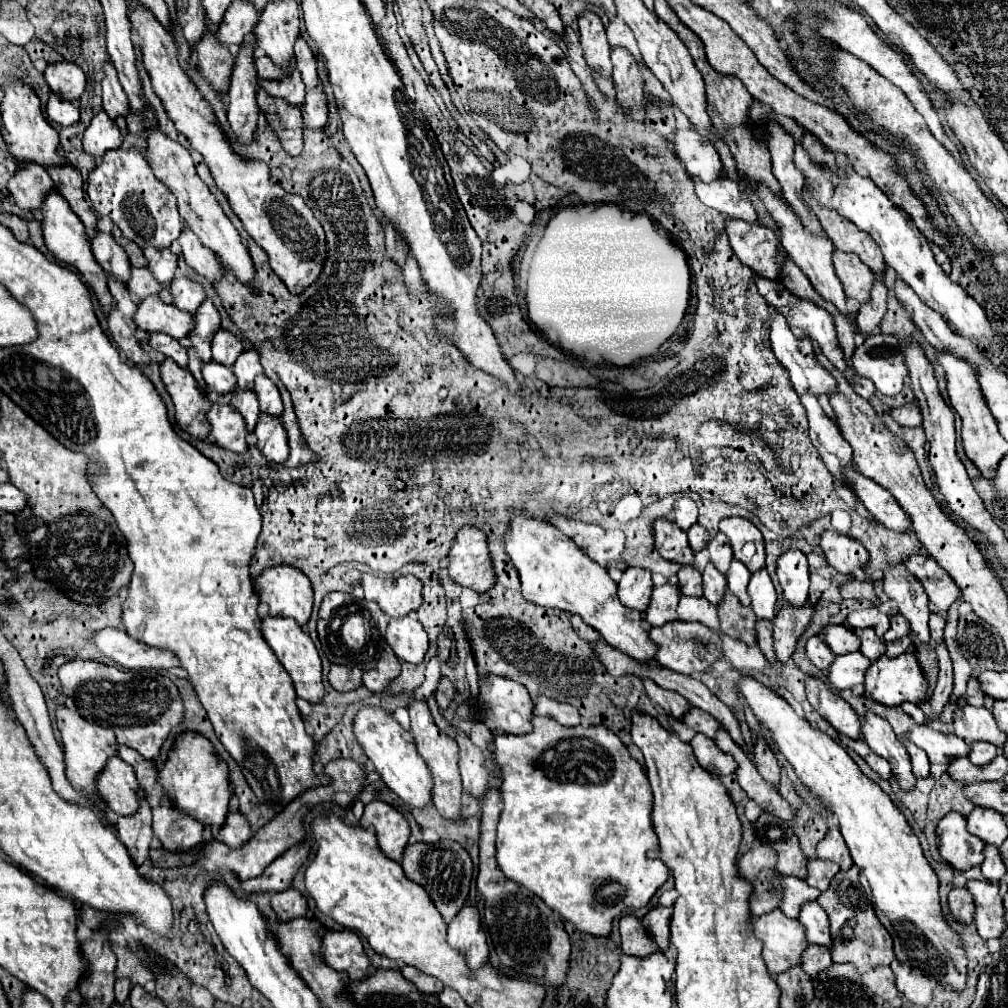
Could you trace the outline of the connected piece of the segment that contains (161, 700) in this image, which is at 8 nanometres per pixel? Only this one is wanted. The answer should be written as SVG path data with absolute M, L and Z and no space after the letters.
M69 660L59 668L63 694L73 698L77 712L87 720L109 726L119 744L137 750L143 758L155 760L171 728L183 720L183 700L177 686L153 670L119 670L95 660Z

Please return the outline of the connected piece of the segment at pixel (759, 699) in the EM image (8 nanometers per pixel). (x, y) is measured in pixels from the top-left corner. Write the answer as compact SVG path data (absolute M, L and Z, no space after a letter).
M743 678L737 686L757 720L769 728L797 776L811 788L823 806L829 806L831 812L837 814L851 858L861 868L861 884L873 906L889 918L883 926L893 938L895 958L901 964L935 978L941 986L949 986L957 992L965 990L967 956L961 938L943 916L937 874L923 856L919 838L913 834L903 812L893 804L889 794L863 776L843 746L819 728L813 728L805 718L799 718L797 712L771 688L753 678Z

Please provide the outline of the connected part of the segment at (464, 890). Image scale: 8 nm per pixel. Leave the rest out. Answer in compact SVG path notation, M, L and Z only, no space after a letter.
M439 840L435 844L427 844L427 842L409 844L405 848L401 866L403 866L407 878L411 878L413 882L417 882L419 886L423 886L427 890L429 898L435 902L435 906L441 912L441 916L445 918L445 922L451 922L453 914L457 914L461 910L461 906L465 904L465 898L467 898L469 886L471 886L471 878L473 878L471 858L461 848L461 844L457 844L453 840Z

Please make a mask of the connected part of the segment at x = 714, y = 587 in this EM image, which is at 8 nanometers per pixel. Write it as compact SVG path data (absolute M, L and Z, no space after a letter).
M709 562L703 570L703 596L711 602L711 604L719 604L723 598L723 592L727 590L727 580L725 576Z

